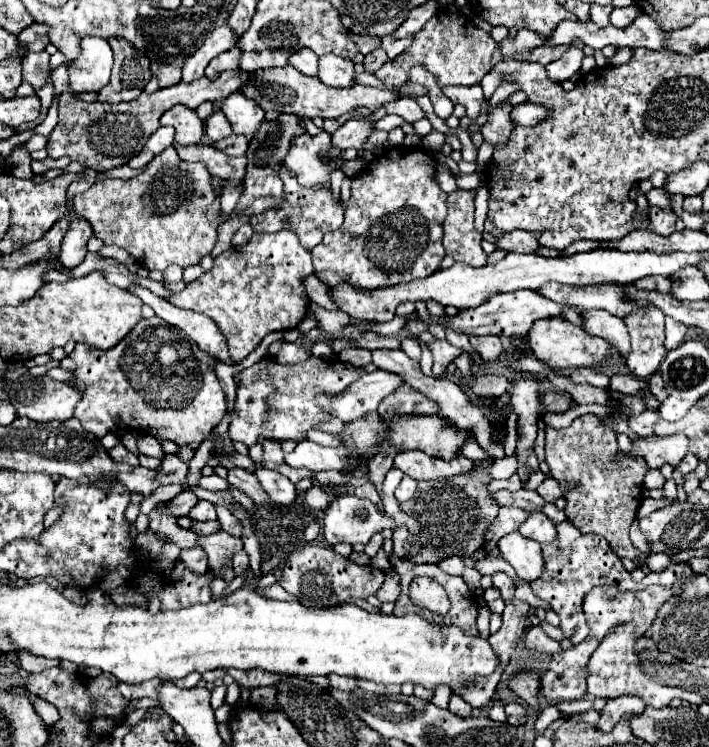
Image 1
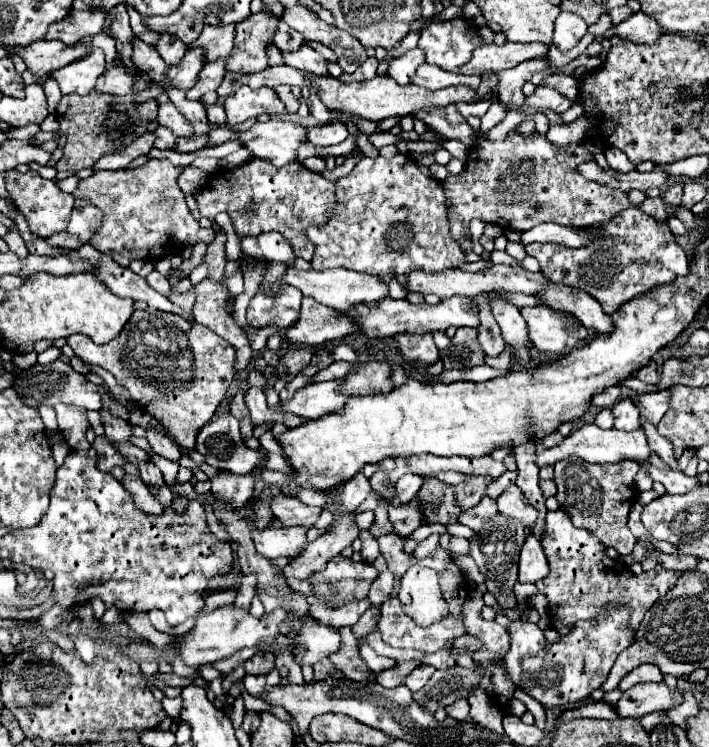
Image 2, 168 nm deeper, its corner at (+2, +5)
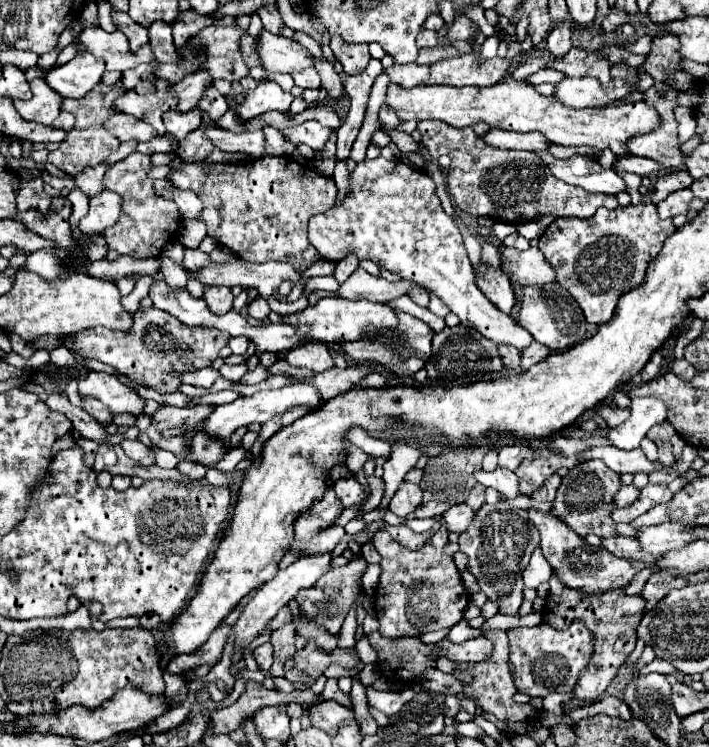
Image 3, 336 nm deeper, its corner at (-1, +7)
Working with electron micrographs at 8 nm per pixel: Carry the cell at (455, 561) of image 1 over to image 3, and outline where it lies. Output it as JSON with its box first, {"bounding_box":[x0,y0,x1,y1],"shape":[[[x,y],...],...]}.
{"bounding_box":[383,525,429,549],"shape":[[[385,525],[383,531],[387,531],[395,541],[399,541],[401,545],[405,545],[409,549],[421,549],[425,545],[427,537],[429,537],[429,533],[415,533],[409,527],[405,527],[405,525],[399,525],[399,527]]]}

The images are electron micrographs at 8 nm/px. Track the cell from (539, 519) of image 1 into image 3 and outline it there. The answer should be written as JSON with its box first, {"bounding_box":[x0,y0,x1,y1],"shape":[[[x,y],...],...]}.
{"bounding_box":[475,467,519,499],"shape":[[[497,467],[495,471],[483,471],[483,469],[477,469],[475,473],[475,479],[485,485],[485,487],[493,487],[501,493],[505,493],[509,499],[515,499],[519,495],[519,489],[517,489],[517,477],[513,471],[505,469],[505,467]]]}

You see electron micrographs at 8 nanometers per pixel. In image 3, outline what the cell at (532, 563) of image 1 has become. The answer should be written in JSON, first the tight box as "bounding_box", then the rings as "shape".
{"bounding_box":[523,547,553,589],"shape":[[[537,547],[537,549],[533,551],[533,555],[531,555],[529,567],[527,567],[525,573],[523,573],[523,581],[525,581],[527,587],[533,587],[533,589],[535,589],[535,587],[539,587],[541,583],[549,581],[551,575],[553,575],[553,569],[551,569],[551,565],[547,563],[547,559],[543,557],[541,549]]]}

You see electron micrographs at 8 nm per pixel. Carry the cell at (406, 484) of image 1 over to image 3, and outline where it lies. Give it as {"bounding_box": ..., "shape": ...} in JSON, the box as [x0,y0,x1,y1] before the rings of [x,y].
{"bounding_box":[389,481,421,517],"shape":[[[403,481],[399,485],[399,489],[395,491],[391,503],[389,503],[389,509],[399,515],[399,517],[405,517],[409,513],[413,513],[421,503],[421,489],[419,485],[413,485],[409,481]]]}

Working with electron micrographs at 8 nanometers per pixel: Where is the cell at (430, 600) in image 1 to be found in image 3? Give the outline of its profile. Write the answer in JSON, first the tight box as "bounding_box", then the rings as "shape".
{"bounding_box":[437,631,539,725],"shape":[[[487,631],[483,635],[489,635],[491,641],[495,643],[493,655],[487,661],[481,663],[453,663],[449,659],[439,659],[437,661],[437,669],[443,673],[453,673],[453,671],[467,671],[471,675],[471,683],[463,683],[463,695],[471,697],[481,709],[483,713],[491,713],[495,715],[499,721],[503,721],[505,725],[511,725],[515,721],[533,721],[537,719],[539,711],[533,705],[519,705],[515,703],[511,697],[515,693],[515,685],[513,685],[513,677],[511,677],[511,669],[509,669],[509,647],[507,647],[507,633],[505,631]]]}

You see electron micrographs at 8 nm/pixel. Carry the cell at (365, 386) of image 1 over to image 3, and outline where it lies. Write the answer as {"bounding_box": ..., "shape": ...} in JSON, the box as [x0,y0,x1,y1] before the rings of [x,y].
{"bounding_box":[201,383,321,441],"shape":[[[295,383],[291,387],[283,387],[283,389],[277,389],[277,391],[261,391],[261,393],[255,393],[251,397],[237,397],[233,403],[215,407],[215,411],[201,425],[201,431],[209,433],[213,439],[227,441],[237,427],[243,427],[243,425],[249,425],[249,423],[255,423],[255,421],[265,423],[271,417],[275,417],[277,413],[283,413],[285,409],[289,409],[291,405],[307,405],[311,409],[317,409],[321,405],[321,397],[319,397],[317,389],[309,383]]]}

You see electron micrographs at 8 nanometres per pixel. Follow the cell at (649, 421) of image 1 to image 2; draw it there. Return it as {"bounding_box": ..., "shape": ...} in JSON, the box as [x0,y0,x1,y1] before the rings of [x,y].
{"bounding_box":[614,399,640,431],"shape":[[[620,399],[614,407],[614,427],[622,431],[636,431],[640,429],[640,411],[634,407],[632,399]]]}

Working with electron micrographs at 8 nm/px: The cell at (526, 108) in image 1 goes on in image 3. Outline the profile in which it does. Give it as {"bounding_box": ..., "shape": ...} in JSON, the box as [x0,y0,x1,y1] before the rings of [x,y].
{"bounding_box":[553,77,635,109],"shape":[[[565,77],[561,83],[557,83],[557,93],[553,97],[565,103],[567,107],[581,109],[581,107],[613,105],[615,101],[621,101],[633,93],[635,93],[633,85],[617,77],[611,77],[607,87],[603,87],[595,77],[579,77],[579,79]]]}

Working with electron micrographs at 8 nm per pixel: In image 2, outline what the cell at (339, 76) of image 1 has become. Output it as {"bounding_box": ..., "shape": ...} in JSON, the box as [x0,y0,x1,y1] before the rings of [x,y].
{"bounding_box":[282,45,328,75],"shape":[[[310,45],[300,47],[300,51],[294,53],[282,53],[286,65],[300,69],[300,71],[308,71],[314,75],[328,75],[328,61],[322,59],[320,53],[316,53]]]}

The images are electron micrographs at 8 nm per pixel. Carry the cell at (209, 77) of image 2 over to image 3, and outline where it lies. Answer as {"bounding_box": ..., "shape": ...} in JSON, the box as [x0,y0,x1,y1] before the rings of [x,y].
{"bounding_box":[173,71,211,113],"shape":[[[205,71],[191,73],[189,77],[181,79],[179,83],[173,85],[173,93],[177,93],[177,111],[187,113],[197,105],[197,101],[203,97],[205,89],[211,85],[211,75]]]}

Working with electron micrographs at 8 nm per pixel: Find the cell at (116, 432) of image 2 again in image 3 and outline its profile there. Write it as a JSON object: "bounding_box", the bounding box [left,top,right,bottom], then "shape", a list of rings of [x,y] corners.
{"bounding_box":[81,397,111,425],"shape":[[[81,397],[81,401],[83,401],[83,409],[93,417],[93,419],[97,419],[99,423],[103,423],[103,425],[107,425],[107,423],[111,423],[111,413],[105,409],[105,405],[101,405],[97,399],[91,399],[91,397]]]}

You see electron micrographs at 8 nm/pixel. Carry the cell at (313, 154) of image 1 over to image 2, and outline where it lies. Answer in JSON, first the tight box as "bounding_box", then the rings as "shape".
{"bounding_box":[240,117,306,167],"shape":[[[270,117],[264,123],[256,123],[252,129],[240,133],[240,141],[254,157],[268,159],[276,167],[296,163],[296,149],[306,139],[306,129],[292,121]]]}

